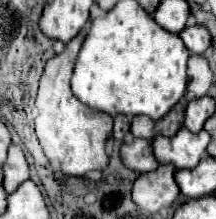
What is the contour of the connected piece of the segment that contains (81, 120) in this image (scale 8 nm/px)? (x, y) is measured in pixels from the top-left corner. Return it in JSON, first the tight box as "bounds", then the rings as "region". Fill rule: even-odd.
{"bounds":[35,26,113,176],"region":[[[87,26],[67,44],[65,52],[53,56],[45,72],[41,76],[39,94],[37,94],[37,116],[35,116],[35,130],[39,144],[49,158],[51,164],[59,164],[65,176],[85,176],[89,170],[103,170],[109,164],[109,156],[105,152],[105,142],[111,138],[113,118],[105,112],[97,112],[83,102],[79,102],[71,92],[71,76],[77,62],[77,54],[81,44],[87,36]]]}

